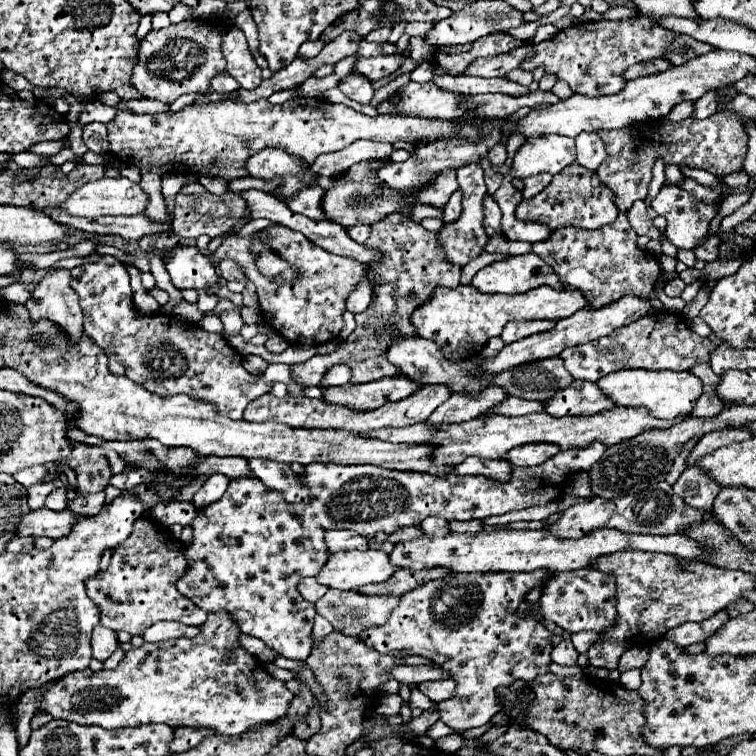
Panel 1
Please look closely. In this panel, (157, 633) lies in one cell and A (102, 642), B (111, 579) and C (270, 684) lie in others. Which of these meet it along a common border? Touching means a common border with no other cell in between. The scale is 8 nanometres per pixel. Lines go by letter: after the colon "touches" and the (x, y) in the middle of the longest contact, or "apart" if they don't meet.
A: apart
B: touches (169, 620)
C: touches (175, 637)

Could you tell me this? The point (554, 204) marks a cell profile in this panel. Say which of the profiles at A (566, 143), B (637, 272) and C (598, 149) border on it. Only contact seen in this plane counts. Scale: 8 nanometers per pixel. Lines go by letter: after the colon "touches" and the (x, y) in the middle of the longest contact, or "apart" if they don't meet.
A: touches (564, 168)
B: touches (584, 228)
C: touches (585, 167)

